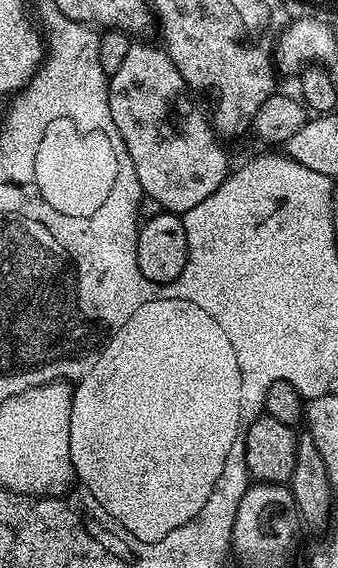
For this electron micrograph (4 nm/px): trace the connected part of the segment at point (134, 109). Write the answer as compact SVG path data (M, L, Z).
M139 43L131 44L129 52L125 54L125 59L121 59L121 67L117 67L117 71L110 74L107 83L109 111L113 115L113 123L117 123L117 131L121 131L121 139L129 151L129 159L133 159L133 167L137 171L140 190L142 190L146 196L148 193L148 195L159 204L158 208L160 210L168 213L187 215L190 214L193 207L197 207L197 203L201 203L201 199L209 199L209 195L213 195L213 191L217 191L217 187L221 187L221 183L227 178L229 172L229 166L227 166L227 153L223 150L224 142L220 140L215 130L211 128L208 114L204 112L202 108L199 110L198 107L195 106L196 98L193 96L191 90L187 88L185 79L181 79L181 71L177 71L177 67L172 63L166 48L160 47L158 44L156 45L157 46L139 45Z

